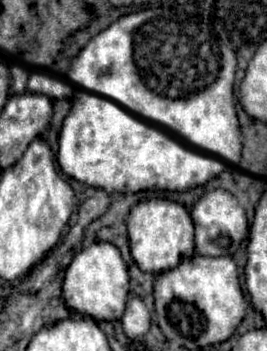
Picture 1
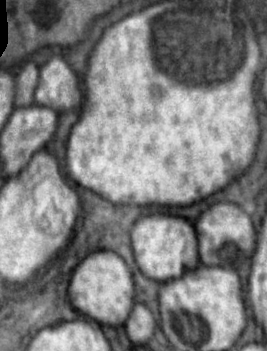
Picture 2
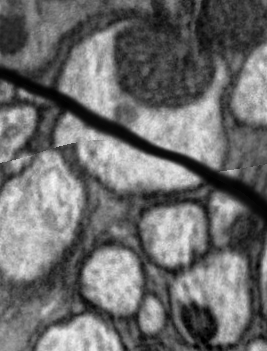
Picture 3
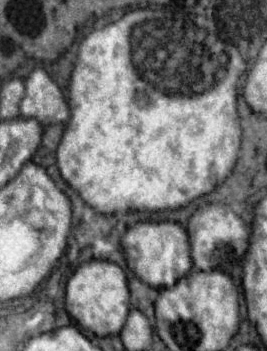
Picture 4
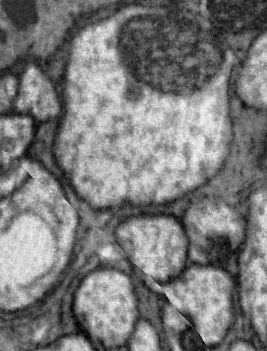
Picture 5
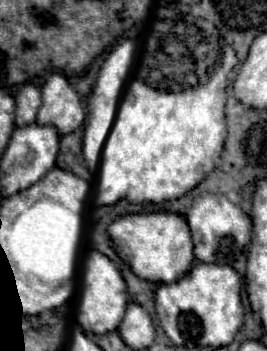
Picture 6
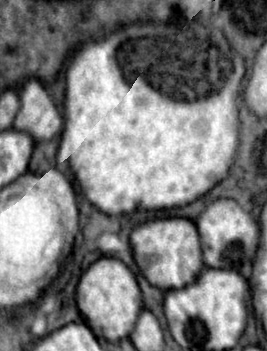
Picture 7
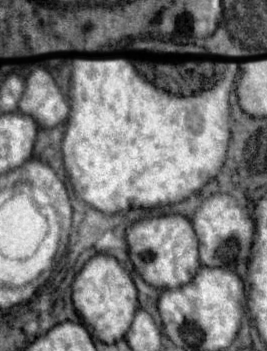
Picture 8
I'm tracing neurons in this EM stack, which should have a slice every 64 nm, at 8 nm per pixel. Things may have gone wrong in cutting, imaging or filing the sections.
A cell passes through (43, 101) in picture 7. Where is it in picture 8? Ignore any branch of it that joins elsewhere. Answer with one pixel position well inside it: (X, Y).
(46, 103)

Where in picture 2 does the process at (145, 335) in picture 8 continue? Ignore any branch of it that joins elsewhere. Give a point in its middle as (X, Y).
(141, 326)

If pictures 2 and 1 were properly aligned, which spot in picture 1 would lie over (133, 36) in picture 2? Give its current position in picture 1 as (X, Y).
(112, 50)

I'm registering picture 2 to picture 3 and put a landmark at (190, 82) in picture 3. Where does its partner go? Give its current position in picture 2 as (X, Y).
(222, 67)

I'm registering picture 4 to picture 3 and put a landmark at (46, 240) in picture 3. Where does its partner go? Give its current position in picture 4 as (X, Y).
(30, 253)

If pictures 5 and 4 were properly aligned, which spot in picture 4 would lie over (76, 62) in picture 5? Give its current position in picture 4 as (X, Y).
(82, 69)

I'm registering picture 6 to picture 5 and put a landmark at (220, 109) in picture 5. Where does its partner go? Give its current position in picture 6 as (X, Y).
(217, 104)

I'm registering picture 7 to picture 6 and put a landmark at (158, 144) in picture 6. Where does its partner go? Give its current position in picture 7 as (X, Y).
(171, 149)

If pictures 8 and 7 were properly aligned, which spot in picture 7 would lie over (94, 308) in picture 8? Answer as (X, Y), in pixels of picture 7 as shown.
(100, 311)

